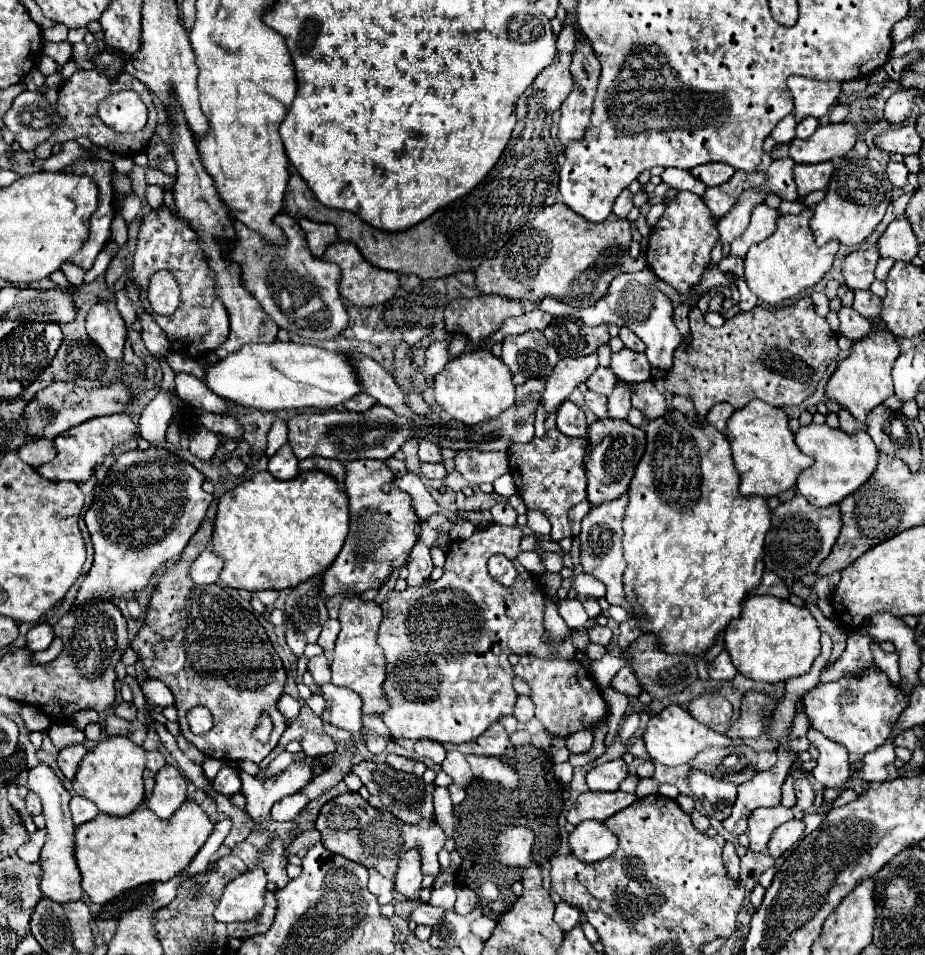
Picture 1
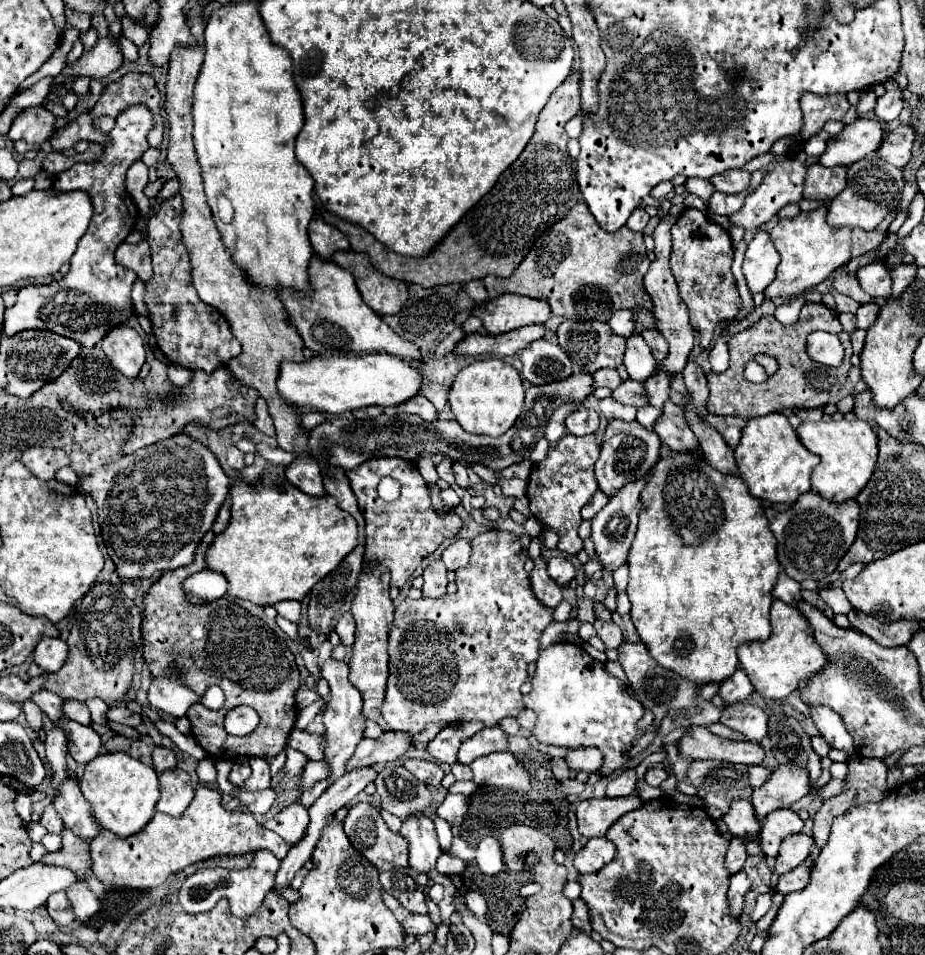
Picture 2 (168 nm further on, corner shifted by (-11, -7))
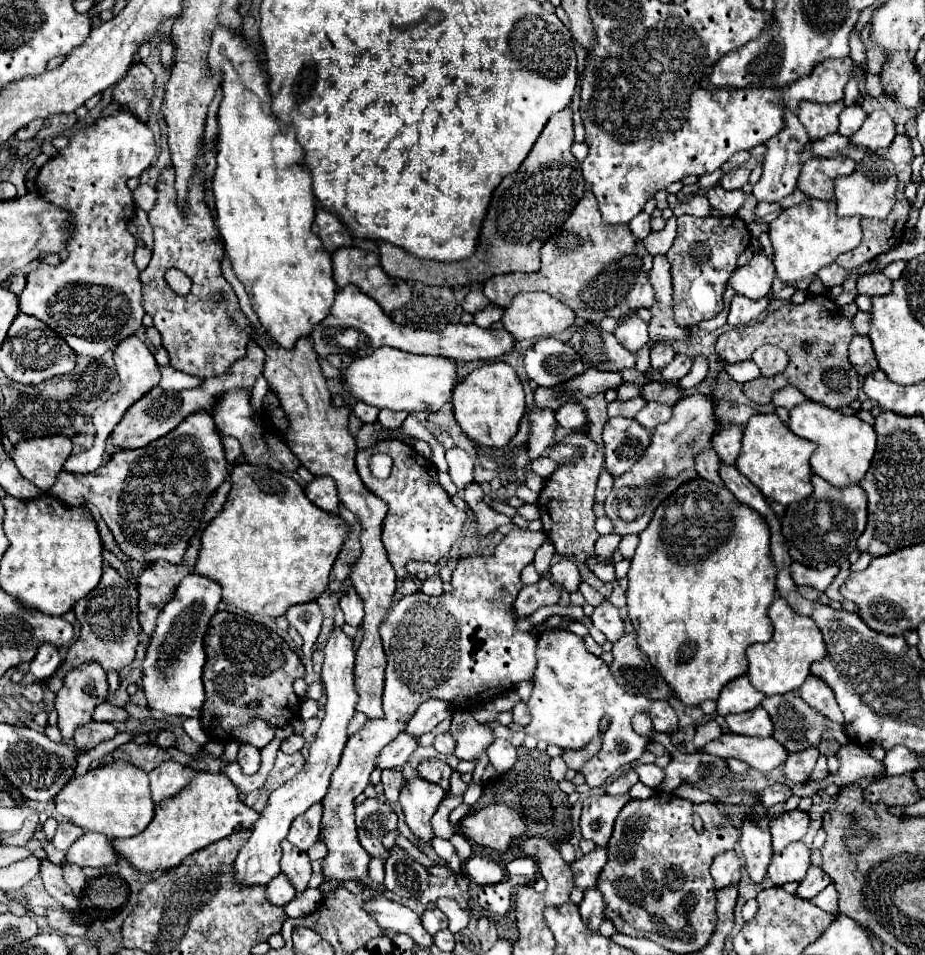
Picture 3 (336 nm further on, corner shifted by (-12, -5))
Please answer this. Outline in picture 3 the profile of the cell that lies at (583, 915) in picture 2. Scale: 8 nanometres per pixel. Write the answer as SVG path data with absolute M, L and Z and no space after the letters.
M589 889L585 893L585 899L579 905L579 911L581 911L581 917L585 919L585 923L593 931L597 931L599 929L599 923L605 919L605 901L603 901L601 891Z

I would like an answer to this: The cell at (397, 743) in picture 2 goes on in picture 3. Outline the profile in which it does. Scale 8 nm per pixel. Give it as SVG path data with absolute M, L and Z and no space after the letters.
M425 701L425 705L419 705L413 719L407 725L407 733L413 737L421 737L429 731L433 731L443 719L453 715L453 707L445 705L445 701Z

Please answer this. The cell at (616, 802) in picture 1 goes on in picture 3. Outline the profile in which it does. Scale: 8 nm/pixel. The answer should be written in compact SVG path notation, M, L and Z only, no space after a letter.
M591 795L583 801L583 813L581 813L581 835L583 839L593 841L595 845L607 845L613 823L623 809L623 805L629 801L629 795Z

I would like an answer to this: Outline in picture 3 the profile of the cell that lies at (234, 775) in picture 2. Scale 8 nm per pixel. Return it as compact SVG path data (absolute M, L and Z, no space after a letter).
M241 743L237 761L239 761L245 775L253 775L253 773L257 773L259 763L261 763L261 751L249 743Z

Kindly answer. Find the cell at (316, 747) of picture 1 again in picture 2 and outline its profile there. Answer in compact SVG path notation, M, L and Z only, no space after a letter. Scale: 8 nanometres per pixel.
M294 729L290 733L288 745L292 749L298 749L300 753L304 753L312 761L322 761L324 759L324 739L320 735L310 735L306 731Z

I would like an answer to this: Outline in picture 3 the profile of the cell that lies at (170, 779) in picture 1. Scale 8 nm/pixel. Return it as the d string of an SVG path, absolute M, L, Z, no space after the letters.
M165 761L157 769L149 771L151 781L151 797L155 803L177 795L181 789L189 785L189 779L195 775L191 767L185 767L177 761Z

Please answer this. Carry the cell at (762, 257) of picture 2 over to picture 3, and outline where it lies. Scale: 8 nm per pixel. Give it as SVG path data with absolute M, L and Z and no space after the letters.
M759 251L753 255L753 259L745 267L739 267L737 271L733 271L727 285L733 287L737 295L757 301L765 297L767 293L771 293L773 279L775 279L773 263L769 261L765 253Z

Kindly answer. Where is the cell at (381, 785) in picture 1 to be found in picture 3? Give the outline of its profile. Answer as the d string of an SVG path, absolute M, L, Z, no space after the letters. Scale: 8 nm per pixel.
M385 769L383 775L381 775L381 783L383 783L383 793L385 793L387 801L395 803L399 799L403 775L399 771L395 771L395 769Z

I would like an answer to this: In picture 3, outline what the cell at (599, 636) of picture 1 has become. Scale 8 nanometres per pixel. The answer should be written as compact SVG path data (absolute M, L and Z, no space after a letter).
M607 599L601 605L595 607L595 611L591 615L591 621L607 637L607 641L611 641L611 643L615 643L625 633L619 609L613 607Z

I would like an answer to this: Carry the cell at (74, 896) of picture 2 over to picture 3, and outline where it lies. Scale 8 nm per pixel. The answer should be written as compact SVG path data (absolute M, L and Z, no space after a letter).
M65 863L65 865L63 865L63 877L65 877L65 883L73 889L73 893L75 893L75 895L81 895L83 887L85 887L85 883L87 883L81 867L79 867L79 865L73 865L73 863Z

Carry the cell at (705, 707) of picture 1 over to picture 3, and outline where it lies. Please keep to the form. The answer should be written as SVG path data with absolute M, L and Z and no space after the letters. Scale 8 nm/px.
M759 705L747 713L735 713L725 717L729 729L737 735L753 735L753 737L769 737L773 733L773 723L769 713Z

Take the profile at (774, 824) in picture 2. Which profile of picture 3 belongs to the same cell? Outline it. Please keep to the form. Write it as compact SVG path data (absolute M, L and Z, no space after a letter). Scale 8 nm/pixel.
M801 809L783 813L781 817L773 819L769 825L773 837L773 851L779 853L785 845L799 841L807 833L807 827L809 827L809 815Z

